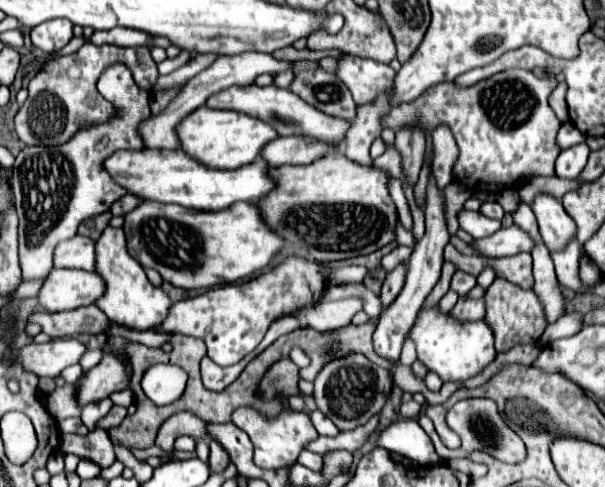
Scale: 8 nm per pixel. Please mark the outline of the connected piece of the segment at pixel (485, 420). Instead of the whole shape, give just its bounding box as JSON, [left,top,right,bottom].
[438,398,526,464]

